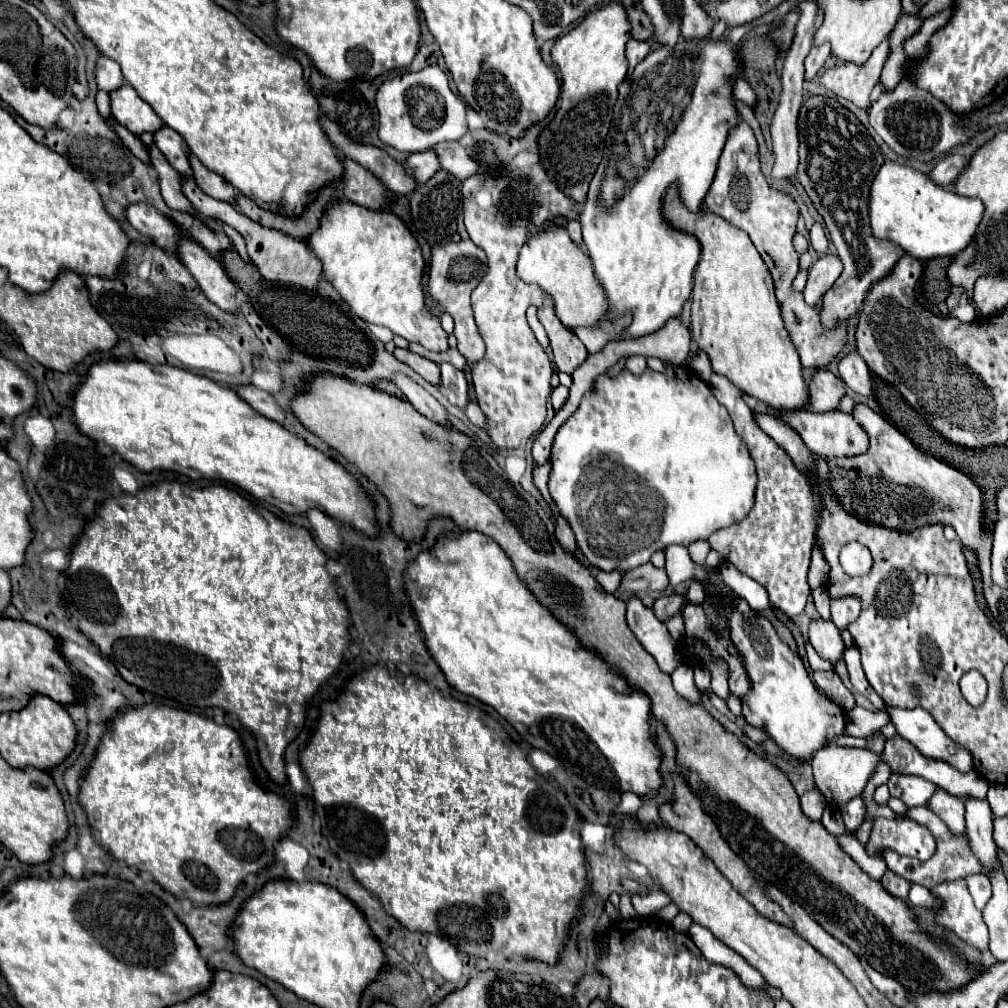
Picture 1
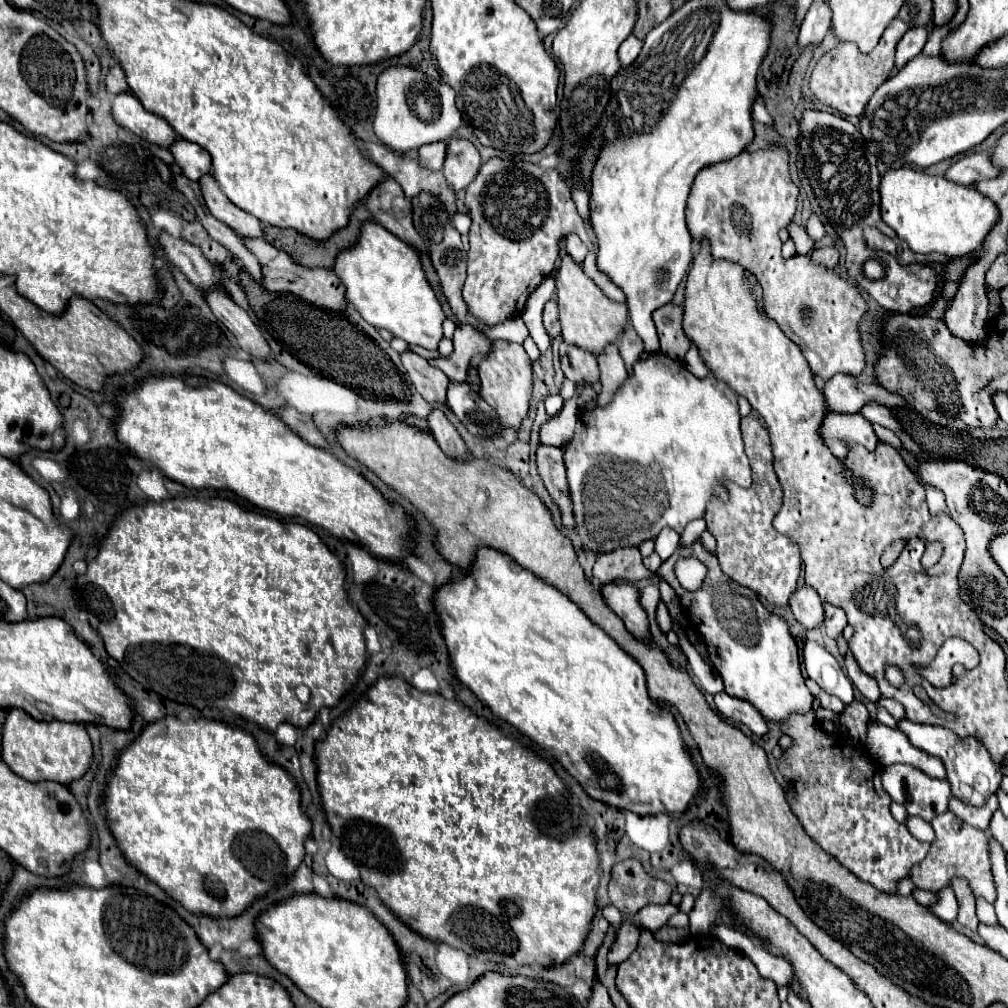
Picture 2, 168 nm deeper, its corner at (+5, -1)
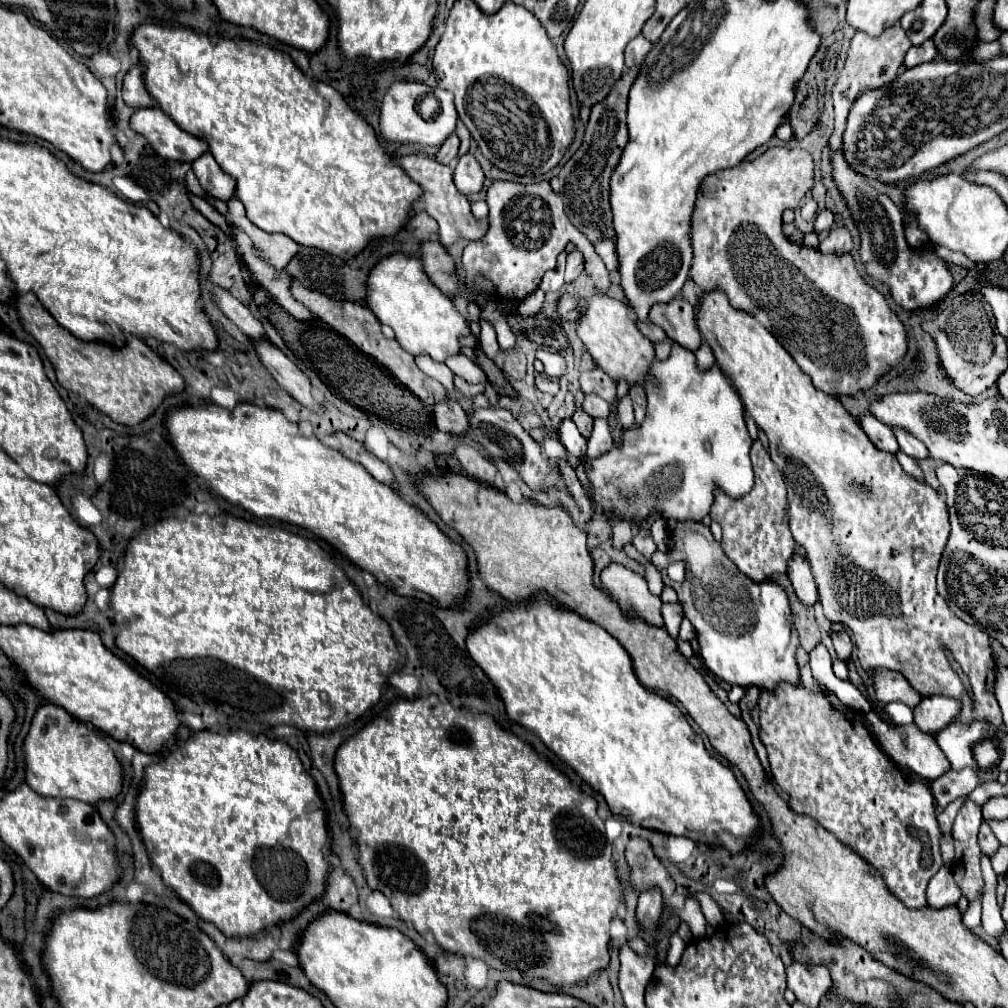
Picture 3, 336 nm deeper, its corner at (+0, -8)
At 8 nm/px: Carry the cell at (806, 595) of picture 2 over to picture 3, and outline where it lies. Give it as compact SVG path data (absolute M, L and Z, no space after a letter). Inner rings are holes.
M794 555L788 559L788 577L792 581L796 595L800 597L800 601L804 605L814 605L818 601L816 583L814 583L814 577L812 577L812 571L808 567L806 557Z

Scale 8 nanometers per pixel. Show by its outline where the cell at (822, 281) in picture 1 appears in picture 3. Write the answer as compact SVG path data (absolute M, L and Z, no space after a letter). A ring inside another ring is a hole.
M836 227L828 233L828 237L824 237L820 241L820 251L834 251L834 253L842 253L842 251L850 251L854 247L852 235L846 227Z

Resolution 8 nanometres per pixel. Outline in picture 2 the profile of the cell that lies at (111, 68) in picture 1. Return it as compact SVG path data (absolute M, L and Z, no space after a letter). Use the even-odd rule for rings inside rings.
M119 64L111 66L109 72L107 72L107 78L105 78L105 88L109 94L119 94L119 92L125 92L129 90L127 84L125 84L125 74L123 74L123 68Z

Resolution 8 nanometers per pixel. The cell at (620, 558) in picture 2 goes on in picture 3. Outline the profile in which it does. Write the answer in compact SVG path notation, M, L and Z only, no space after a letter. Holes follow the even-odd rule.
M612 515L610 525L612 525L612 535L614 535L614 545L616 545L616 549L622 549L624 543L630 543L630 541L632 541L630 521L620 519L618 515Z

